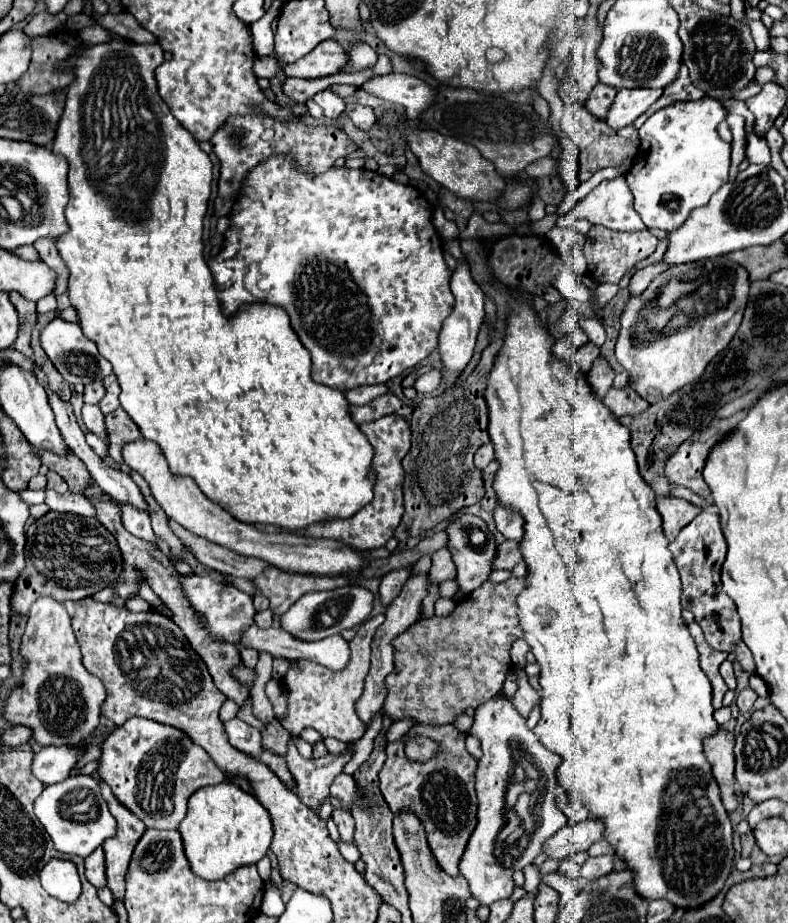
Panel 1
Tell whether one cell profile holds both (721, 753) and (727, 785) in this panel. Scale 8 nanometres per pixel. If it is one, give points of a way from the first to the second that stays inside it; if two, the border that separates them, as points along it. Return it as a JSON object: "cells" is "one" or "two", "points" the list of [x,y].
{"cells":"one","points":[[727,768]]}

